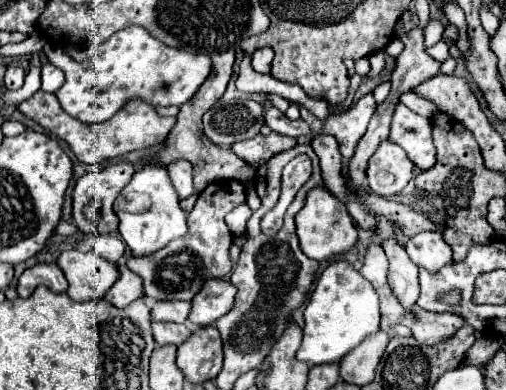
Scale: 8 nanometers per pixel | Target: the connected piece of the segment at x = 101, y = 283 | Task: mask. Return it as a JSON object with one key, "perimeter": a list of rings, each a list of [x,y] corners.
{"perimeter":[[[64,250],[58,256],[58,266],[70,284],[66,292],[74,302],[98,300],[118,280],[116,264],[94,252]]]}

